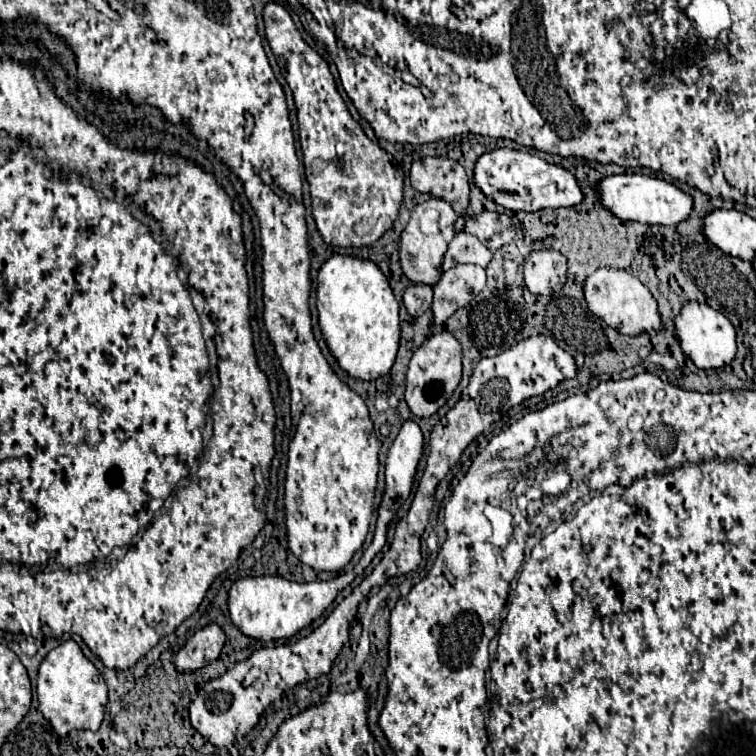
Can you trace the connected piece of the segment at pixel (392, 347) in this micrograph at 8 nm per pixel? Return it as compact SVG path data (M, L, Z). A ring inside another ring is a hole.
M331 255L317 275L317 311L321 333L341 369L363 381L389 373L399 347L399 303L373 261Z

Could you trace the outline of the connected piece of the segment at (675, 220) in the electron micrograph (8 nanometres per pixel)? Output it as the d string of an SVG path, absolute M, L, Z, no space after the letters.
M611 175L601 179L597 193L607 209L623 221L639 221L645 225L679 225L693 213L693 197L675 183L651 175Z

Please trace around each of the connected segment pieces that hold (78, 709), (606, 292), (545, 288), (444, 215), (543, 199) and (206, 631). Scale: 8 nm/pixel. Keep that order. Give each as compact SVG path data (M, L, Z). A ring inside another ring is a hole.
M73 639L63 641L45 655L39 667L37 693L39 707L57 735L63 737L73 729L99 729L107 707L107 685L99 669L83 655L81 647Z
M597 269L585 281L585 299L589 309L609 327L623 335L643 335L651 331L661 331L663 321L657 309L657 301L651 291L627 271L621 269Z
M553 249L531 251L525 259L525 285L533 295L559 291L567 277L567 259Z
M429 199L421 205L417 205L411 211L411 221L405 227L401 235L401 245L399 245L399 257L401 257L401 267L403 273L415 283L415 285L435 285L441 279L441 259L447 251L449 241L453 239L455 231L455 221L457 215L453 213L451 205L443 199Z
M495 149L491 153L481 155L475 165L475 183L489 199L509 211L559 209L573 207L583 201L581 187L571 171L563 169L561 165L547 163L527 151Z
M211 623L203 629L199 629L193 637L187 639L187 643L181 647L181 651L175 657L175 667L181 673L197 671L205 667L207 663L215 661L225 645L227 637L223 629L217 623Z

